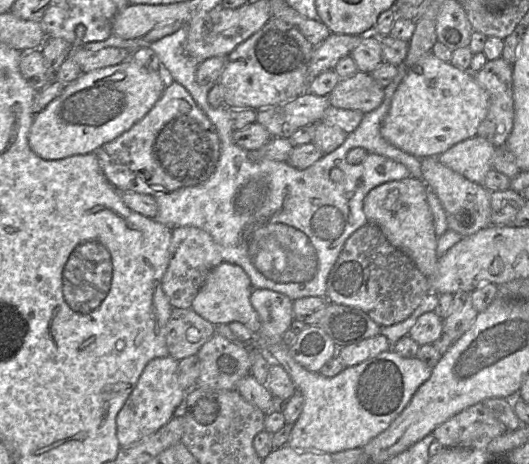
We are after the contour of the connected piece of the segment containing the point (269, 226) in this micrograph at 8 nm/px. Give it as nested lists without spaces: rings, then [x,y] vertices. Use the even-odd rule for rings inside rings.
[[[184,24],[175,32],[152,43],[145,41],[143,37],[123,39],[112,33],[103,41],[88,42],[82,46],[91,51],[106,47],[121,47],[130,51],[139,47],[151,48],[159,57],[160,62],[170,71],[174,80],[190,92],[197,105],[216,128],[221,142],[221,152],[214,173],[197,186],[180,188],[153,196],[158,205],[157,215],[153,219],[171,228],[192,226],[206,231],[220,246],[223,261],[240,266],[250,278],[253,289],[269,289],[286,295],[292,301],[304,297],[325,297],[329,273],[345,242],[355,231],[368,223],[363,211],[363,203],[367,194],[373,188],[386,182],[402,180],[410,176],[422,178],[421,159],[393,146],[380,133],[381,124],[389,111],[394,92],[391,98],[385,98],[385,102],[378,108],[364,113],[358,127],[348,133],[342,145],[306,169],[299,170],[286,161],[253,160],[250,158],[249,150],[238,146],[233,141],[234,128],[229,108],[212,107],[207,99],[209,90],[196,81],[196,70],[200,62],[184,50],[187,34],[188,24]],[[356,147],[364,148],[368,155],[359,164],[349,164],[346,161],[346,155]],[[333,169],[342,172],[342,180],[332,179]]]

